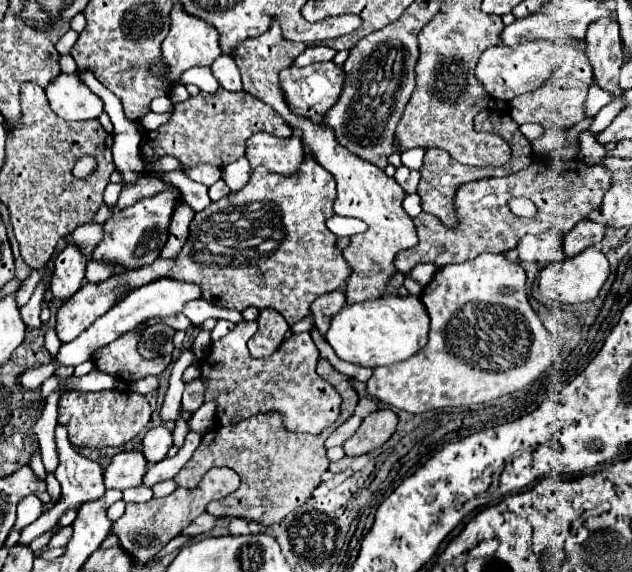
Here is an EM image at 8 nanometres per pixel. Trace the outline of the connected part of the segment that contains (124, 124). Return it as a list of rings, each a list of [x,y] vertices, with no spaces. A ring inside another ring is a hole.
[[[80,71],[78,75],[84,79],[84,83],[88,83],[88,87],[94,93],[98,93],[100,99],[104,99],[104,111],[108,113],[114,125],[112,155],[114,155],[114,167],[122,177],[120,185],[134,185],[134,181],[138,181],[146,171],[146,165],[140,159],[140,147],[138,147],[142,141],[142,125],[124,117],[120,99],[114,93],[110,93],[94,77],[92,71]]]

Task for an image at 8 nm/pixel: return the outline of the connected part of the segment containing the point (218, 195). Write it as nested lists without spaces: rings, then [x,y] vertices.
[[[220,179],[220,181],[216,181],[210,189],[208,189],[208,195],[210,195],[210,199],[212,201],[218,201],[218,199],[222,199],[224,195],[228,195],[230,193],[230,189],[226,187],[226,183]]]

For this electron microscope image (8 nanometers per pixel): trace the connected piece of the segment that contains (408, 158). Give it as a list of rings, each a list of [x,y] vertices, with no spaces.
[[[410,149],[410,151],[404,151],[402,153],[402,163],[406,163],[408,169],[420,171],[422,157],[424,157],[424,149]]]

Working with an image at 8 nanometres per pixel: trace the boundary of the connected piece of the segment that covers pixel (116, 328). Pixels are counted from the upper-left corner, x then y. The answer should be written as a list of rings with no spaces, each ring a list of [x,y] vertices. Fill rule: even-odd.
[[[162,277],[162,279],[156,279],[152,283],[146,283],[138,289],[132,289],[130,295],[126,299],[122,299],[118,305],[114,305],[106,315],[102,315],[100,319],[96,319],[96,323],[92,327],[88,327],[82,335],[78,335],[78,339],[70,341],[70,343],[64,343],[58,351],[58,359],[48,363],[48,365],[42,365],[38,369],[30,369],[22,375],[20,379],[20,385],[30,391],[30,389],[36,389],[42,385],[42,381],[46,377],[52,377],[54,375],[54,365],[80,365],[84,361],[90,361],[94,351],[100,349],[102,345],[118,339],[118,335],[124,335],[126,331],[132,331],[138,323],[142,323],[144,319],[154,319],[154,317],[170,317],[170,315],[176,315],[178,311],[182,311],[182,307],[192,301],[192,299],[200,299],[202,297],[202,289],[196,285],[196,283],[186,283],[186,281],[178,281],[178,279],[170,279],[170,277]]]

